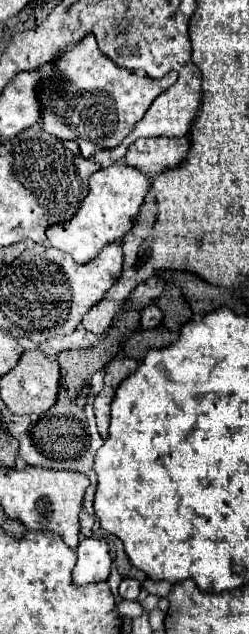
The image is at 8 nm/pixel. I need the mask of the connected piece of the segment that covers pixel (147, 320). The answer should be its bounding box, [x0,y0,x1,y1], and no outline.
[141,305,163,329]

